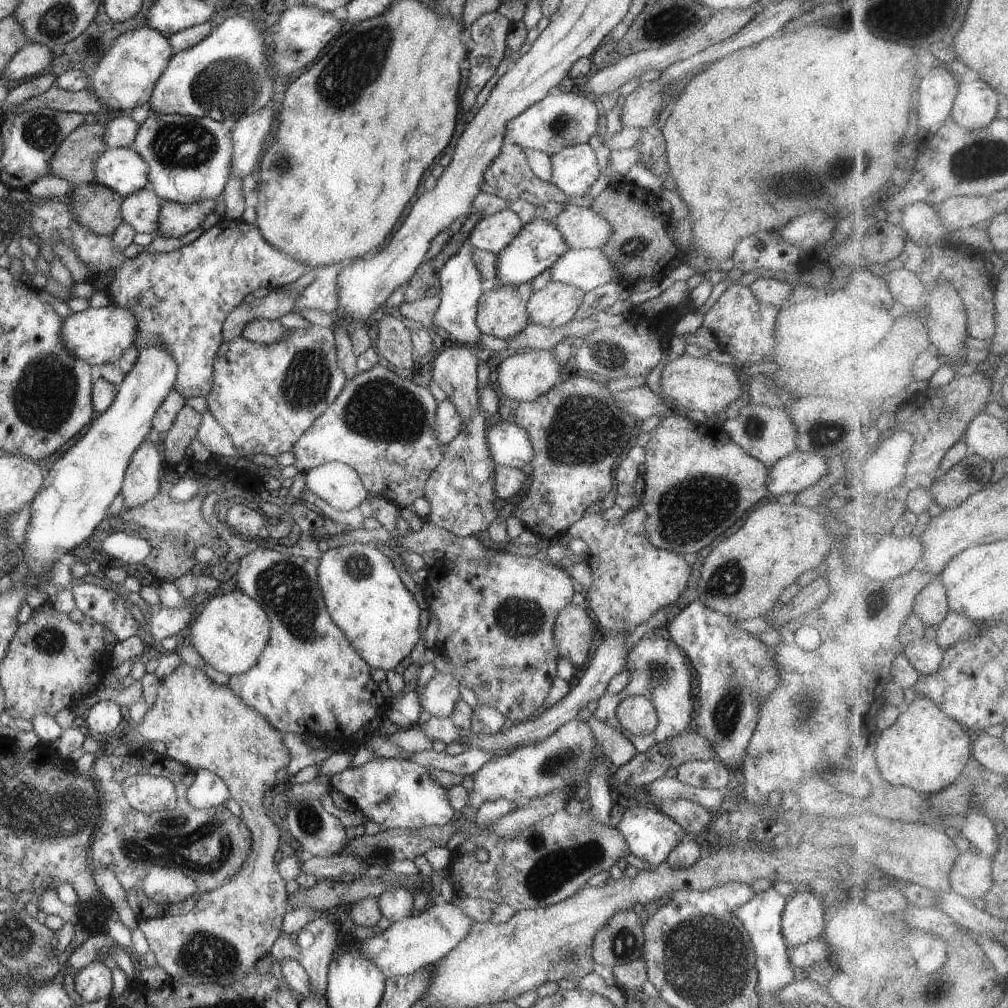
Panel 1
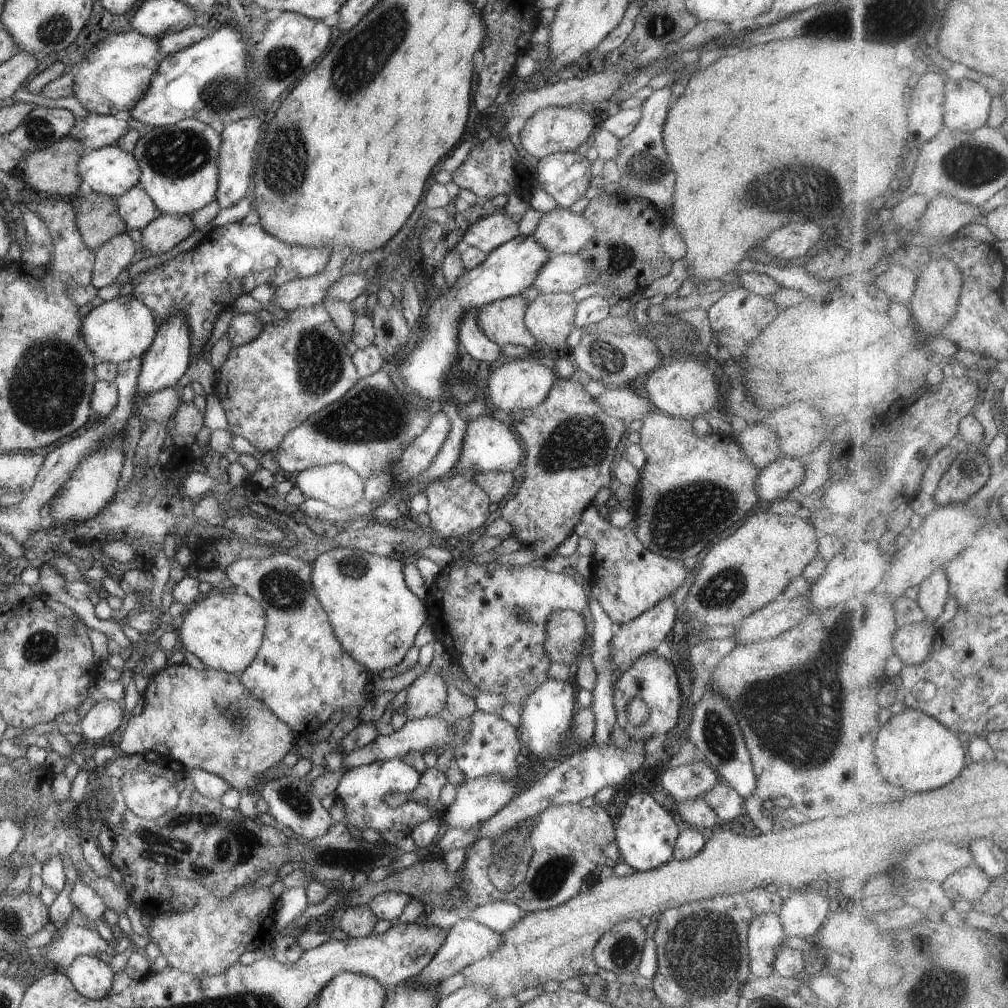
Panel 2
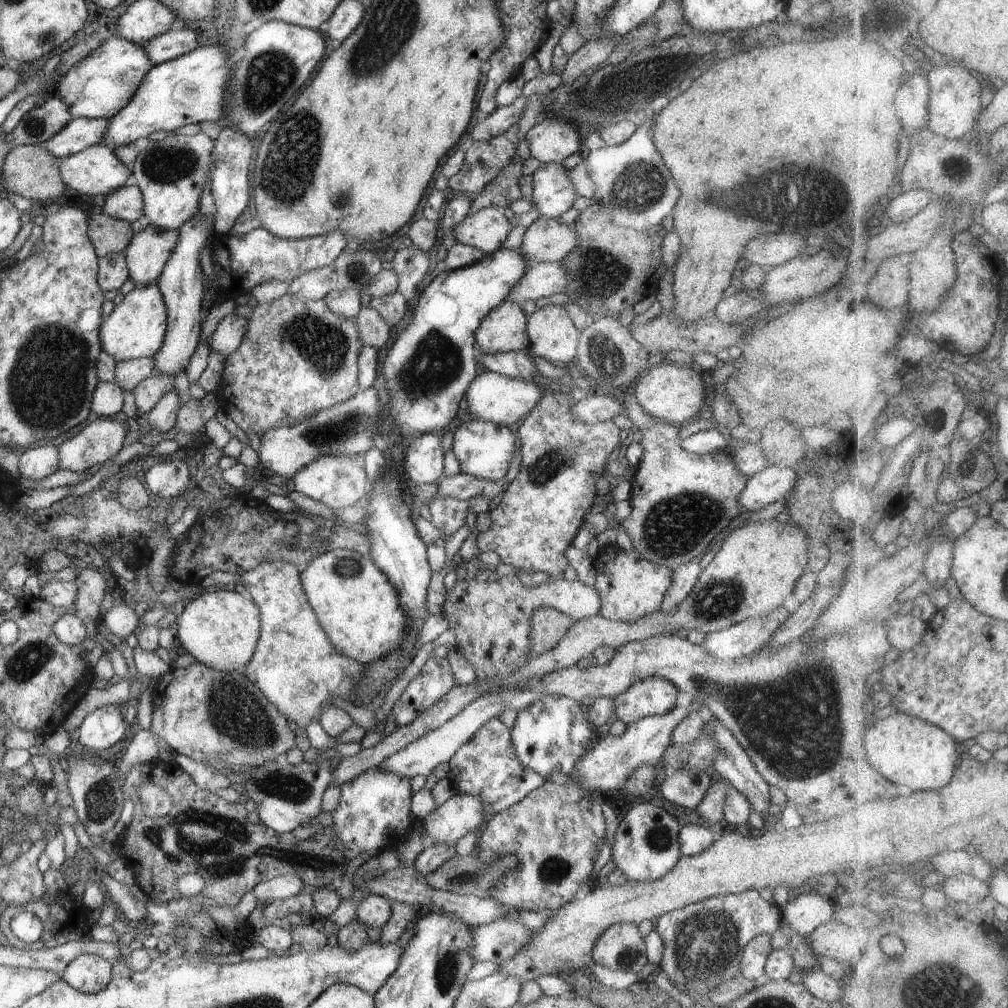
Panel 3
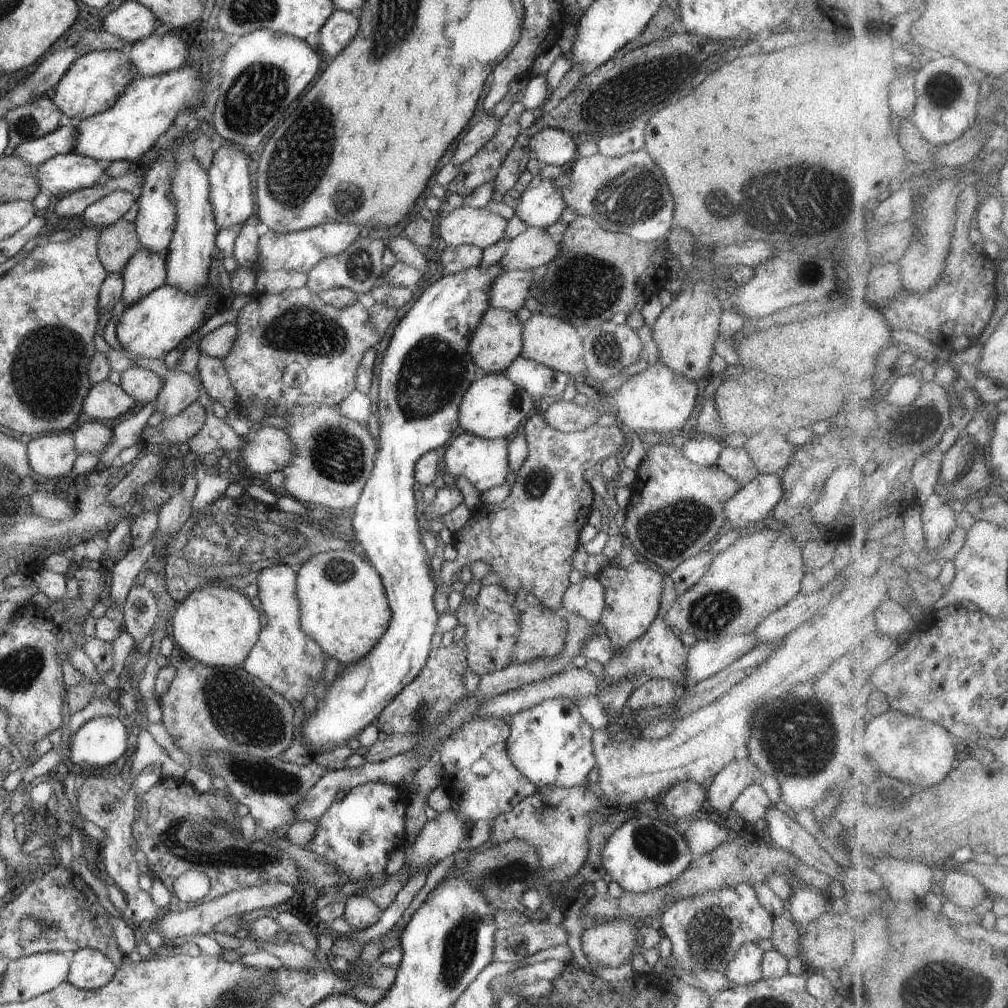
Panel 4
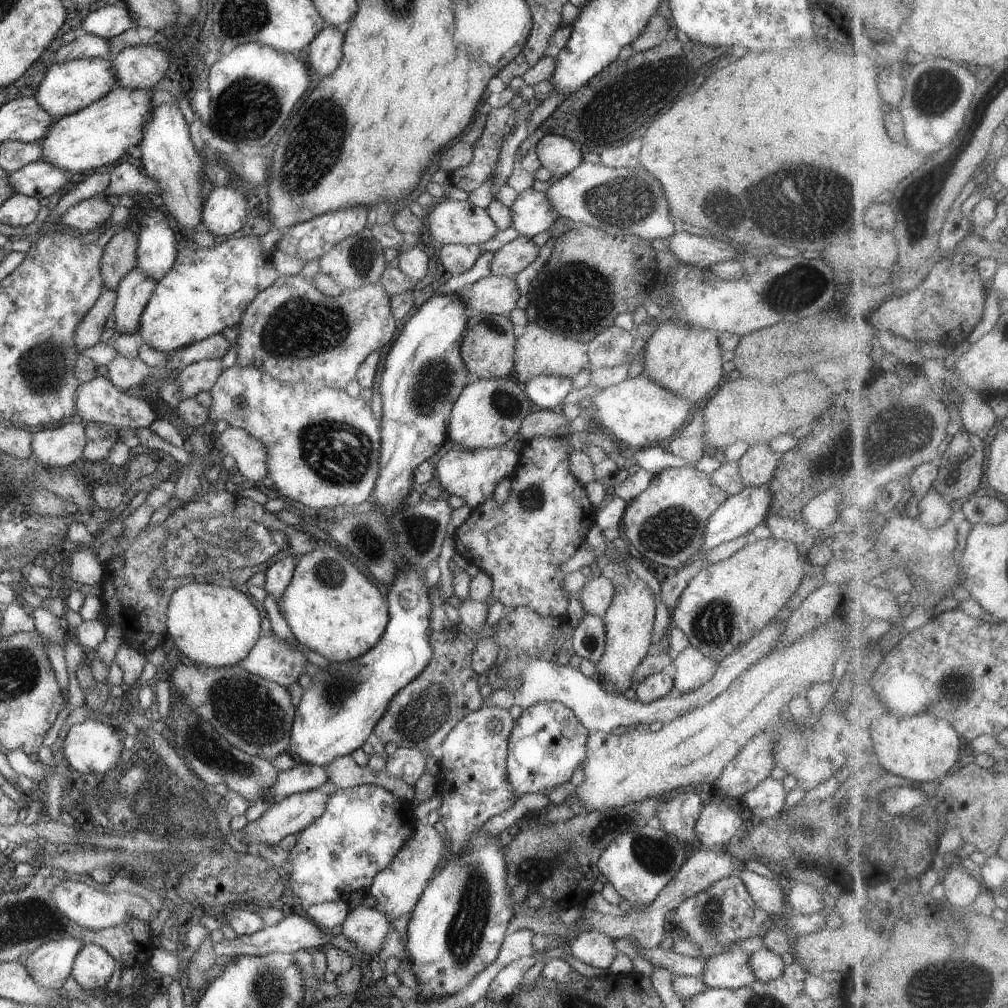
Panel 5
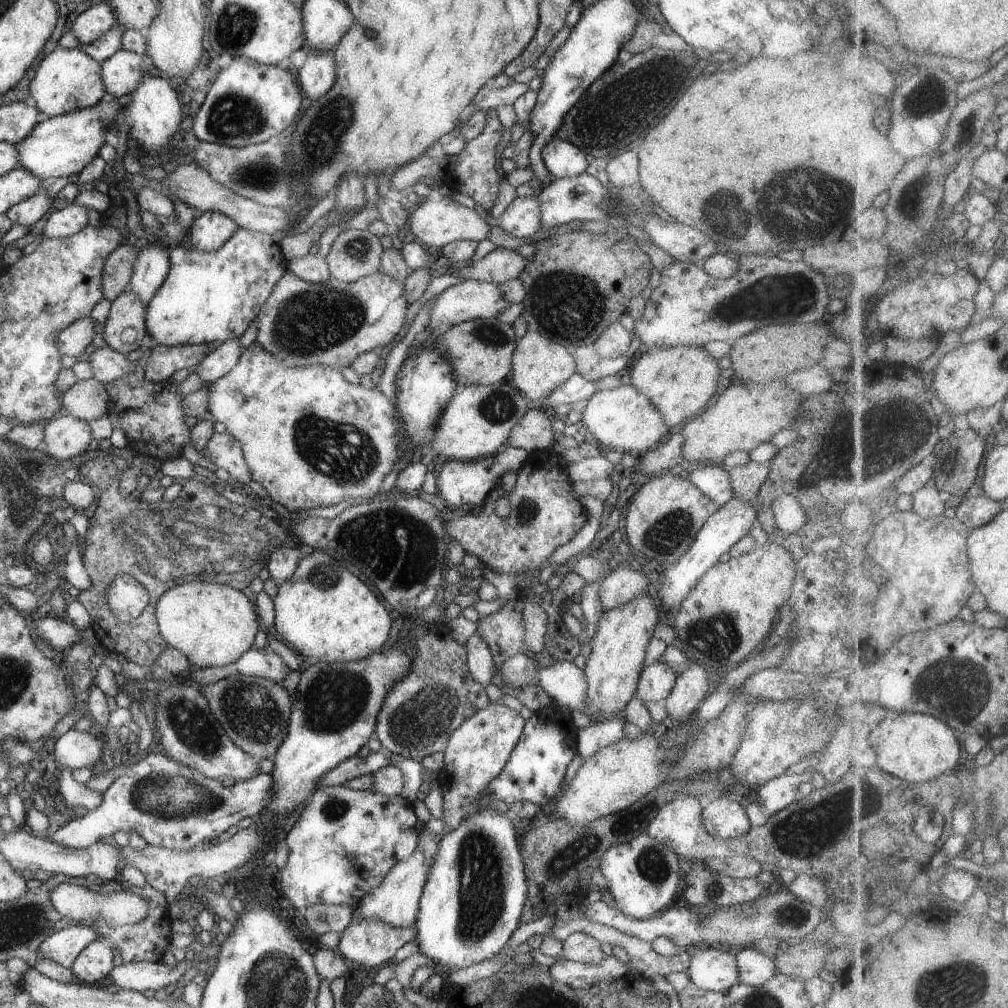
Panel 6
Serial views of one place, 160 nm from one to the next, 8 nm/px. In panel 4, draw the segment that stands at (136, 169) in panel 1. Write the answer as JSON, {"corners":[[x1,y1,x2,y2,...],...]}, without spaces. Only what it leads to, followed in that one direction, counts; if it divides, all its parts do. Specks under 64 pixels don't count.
{"corners":[[76,152,54,156,35,170,42,192,61,199,66,194,94,187,106,178,105,165]]}

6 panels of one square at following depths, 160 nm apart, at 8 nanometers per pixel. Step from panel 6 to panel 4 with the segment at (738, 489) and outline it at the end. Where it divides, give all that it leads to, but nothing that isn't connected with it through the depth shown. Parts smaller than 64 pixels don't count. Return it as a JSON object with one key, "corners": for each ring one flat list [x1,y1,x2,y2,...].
{"corners":[[769,429,747,438,743,448,750,454,759,475,779,474,794,462,796,454,796,448,782,434]]}

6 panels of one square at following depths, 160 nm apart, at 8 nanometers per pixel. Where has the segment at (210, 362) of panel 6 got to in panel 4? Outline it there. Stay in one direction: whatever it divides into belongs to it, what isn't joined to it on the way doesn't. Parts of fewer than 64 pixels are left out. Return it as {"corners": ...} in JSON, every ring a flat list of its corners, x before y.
{"corners":[[168,372,166,382,162,391,158,394,154,411,160,412,164,418,174,418,184,408,196,402,202,393,202,382,200,382,200,372,195,377,184,372]]}

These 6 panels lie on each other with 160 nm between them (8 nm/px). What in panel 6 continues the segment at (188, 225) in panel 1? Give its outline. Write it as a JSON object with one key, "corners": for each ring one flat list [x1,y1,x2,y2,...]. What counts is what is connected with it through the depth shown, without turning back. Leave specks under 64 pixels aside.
{"corners":[[134,292,120,294,112,303,110,314,104,323,103,338,107,346,128,355,142,349,142,340,146,336,145,313,147,306]]}

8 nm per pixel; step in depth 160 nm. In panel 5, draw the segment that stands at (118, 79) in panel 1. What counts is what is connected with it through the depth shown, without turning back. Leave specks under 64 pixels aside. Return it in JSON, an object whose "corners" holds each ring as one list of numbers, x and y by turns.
{"corners":[[113,58,76,59,63,63,52,63,34,97,47,113,54,118,60,118,78,112,104,98,116,85,117,76]]}

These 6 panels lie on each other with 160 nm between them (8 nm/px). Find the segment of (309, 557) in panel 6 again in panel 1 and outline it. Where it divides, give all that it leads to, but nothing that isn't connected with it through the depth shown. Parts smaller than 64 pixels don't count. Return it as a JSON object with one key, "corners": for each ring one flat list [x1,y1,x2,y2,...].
{"corners":[[352,543,324,550,316,565,317,581,334,624,342,630,368,665,381,668,385,672,393,671,404,658,408,658,418,640,422,638,425,613,418,607,414,595,402,583,390,558,383,554,378,546]]}

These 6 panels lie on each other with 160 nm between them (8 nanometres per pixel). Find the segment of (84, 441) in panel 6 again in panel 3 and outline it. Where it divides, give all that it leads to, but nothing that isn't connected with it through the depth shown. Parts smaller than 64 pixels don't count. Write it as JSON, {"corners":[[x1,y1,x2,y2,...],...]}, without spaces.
{"corners":[[36,444,23,450,18,462,18,472,24,479,40,480,60,469,58,446]]}

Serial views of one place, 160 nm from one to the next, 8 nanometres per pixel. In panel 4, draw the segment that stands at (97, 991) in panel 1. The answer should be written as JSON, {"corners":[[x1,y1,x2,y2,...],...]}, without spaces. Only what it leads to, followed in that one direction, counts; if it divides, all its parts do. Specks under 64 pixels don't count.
{"corners":[[85,947,70,955,67,982,82,990,97,990,105,986,116,974,116,966,98,950]]}

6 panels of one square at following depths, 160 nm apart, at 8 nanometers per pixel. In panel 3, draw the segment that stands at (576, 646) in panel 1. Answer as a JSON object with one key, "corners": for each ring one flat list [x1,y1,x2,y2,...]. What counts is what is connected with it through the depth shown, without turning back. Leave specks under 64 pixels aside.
{"corners":[[540,606,534,610,532,629,530,630,530,650,532,654,552,650,559,644,560,638,568,632,574,624,572,618,551,607]]}

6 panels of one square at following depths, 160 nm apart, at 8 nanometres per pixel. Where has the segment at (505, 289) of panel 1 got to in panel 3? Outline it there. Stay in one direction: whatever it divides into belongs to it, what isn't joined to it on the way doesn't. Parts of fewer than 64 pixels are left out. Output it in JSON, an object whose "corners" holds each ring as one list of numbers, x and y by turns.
{"corners":[[509,301,496,306,480,322,475,340,476,347,482,354,527,350,530,342,522,306]]}

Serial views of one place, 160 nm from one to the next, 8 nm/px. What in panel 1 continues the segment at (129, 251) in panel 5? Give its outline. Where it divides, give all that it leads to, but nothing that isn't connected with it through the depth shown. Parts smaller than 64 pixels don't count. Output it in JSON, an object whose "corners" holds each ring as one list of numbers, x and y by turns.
{"corners":[[82,183,72,186,71,206,76,220,95,233,112,235,123,221,123,196,100,183]]}

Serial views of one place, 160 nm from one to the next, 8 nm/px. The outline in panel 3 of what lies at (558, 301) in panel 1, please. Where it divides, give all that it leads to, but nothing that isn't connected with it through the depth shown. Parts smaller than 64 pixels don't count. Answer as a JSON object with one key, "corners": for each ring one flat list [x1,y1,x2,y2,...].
{"corners":[[548,304,537,308,533,314,530,314,527,322,527,336,530,342,527,352,530,352,532,356,545,359,546,362,569,367,572,360,577,357,580,334,570,314,562,305]]}

